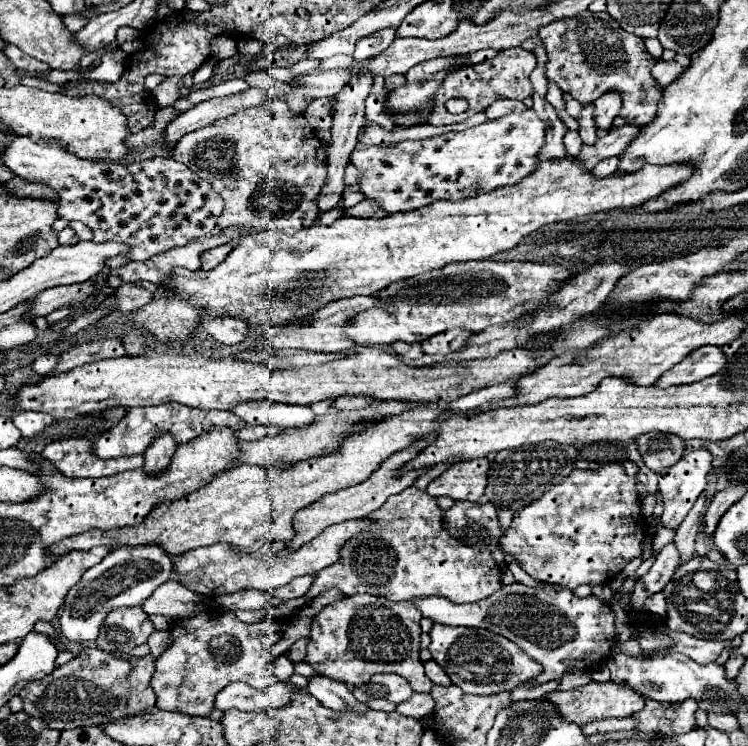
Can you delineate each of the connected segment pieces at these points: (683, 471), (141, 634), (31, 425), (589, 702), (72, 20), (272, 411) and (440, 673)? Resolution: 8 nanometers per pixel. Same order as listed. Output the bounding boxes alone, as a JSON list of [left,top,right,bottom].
[[658,450,712,530],[96,608,154,654],[14,412,54,438],[546,682,644,728],[62,12,86,32],[232,400,314,428],[424,660,450,686]]

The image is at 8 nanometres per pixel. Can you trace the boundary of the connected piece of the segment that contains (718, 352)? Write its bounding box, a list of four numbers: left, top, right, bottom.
[656,346,726,388]

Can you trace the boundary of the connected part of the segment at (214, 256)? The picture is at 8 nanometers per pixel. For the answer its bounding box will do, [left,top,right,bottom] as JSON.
[200,246,232,270]

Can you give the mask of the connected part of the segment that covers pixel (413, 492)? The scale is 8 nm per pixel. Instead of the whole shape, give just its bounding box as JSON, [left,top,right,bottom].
[304,486,500,604]

